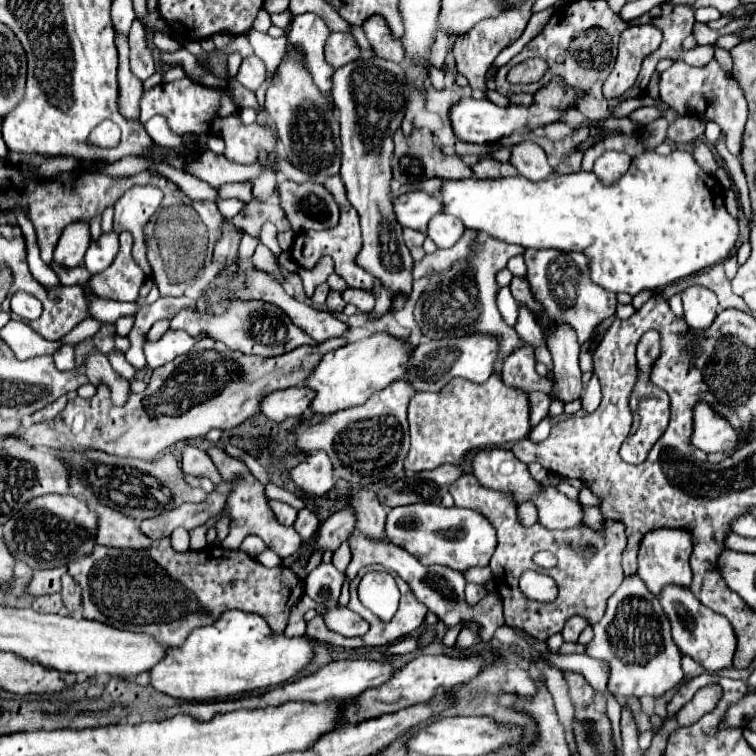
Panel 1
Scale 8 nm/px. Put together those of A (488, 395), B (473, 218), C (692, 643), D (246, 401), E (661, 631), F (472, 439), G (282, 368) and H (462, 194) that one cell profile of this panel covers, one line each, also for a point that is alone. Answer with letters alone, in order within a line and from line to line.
A F
B H
C
D G
E

